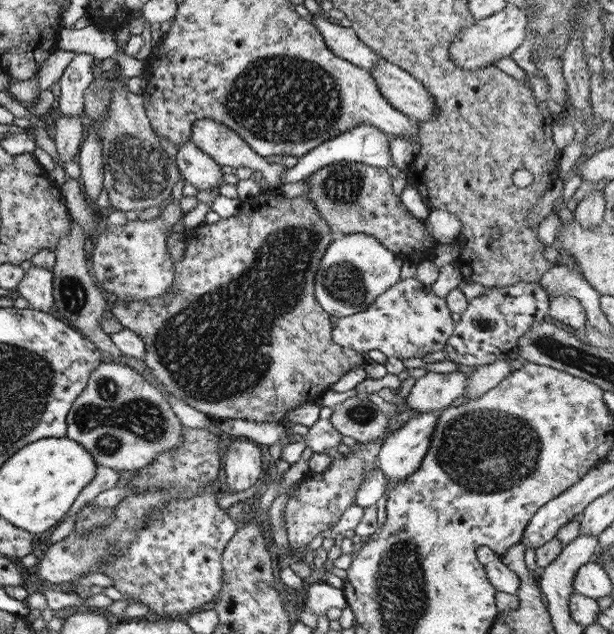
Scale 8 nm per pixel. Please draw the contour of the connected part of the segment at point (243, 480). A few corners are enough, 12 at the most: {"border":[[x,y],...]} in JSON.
{"border":[[226,439],[222,459],[229,492],[252,487],[262,471],[258,446]]}

